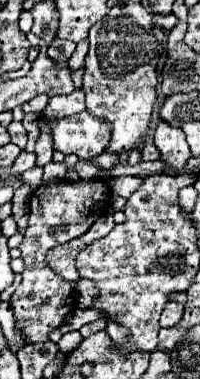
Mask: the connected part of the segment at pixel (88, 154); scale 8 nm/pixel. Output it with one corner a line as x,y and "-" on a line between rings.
86,110
68,118
60,118
52,124
52,136
54,136
54,148
62,154
76,154
78,158
94,158
100,156
106,148
106,142
110,140
110,126
90,116

